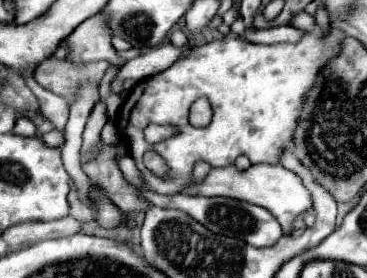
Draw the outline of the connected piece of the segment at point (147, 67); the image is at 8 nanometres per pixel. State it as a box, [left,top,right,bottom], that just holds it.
[111,42,193,94]

